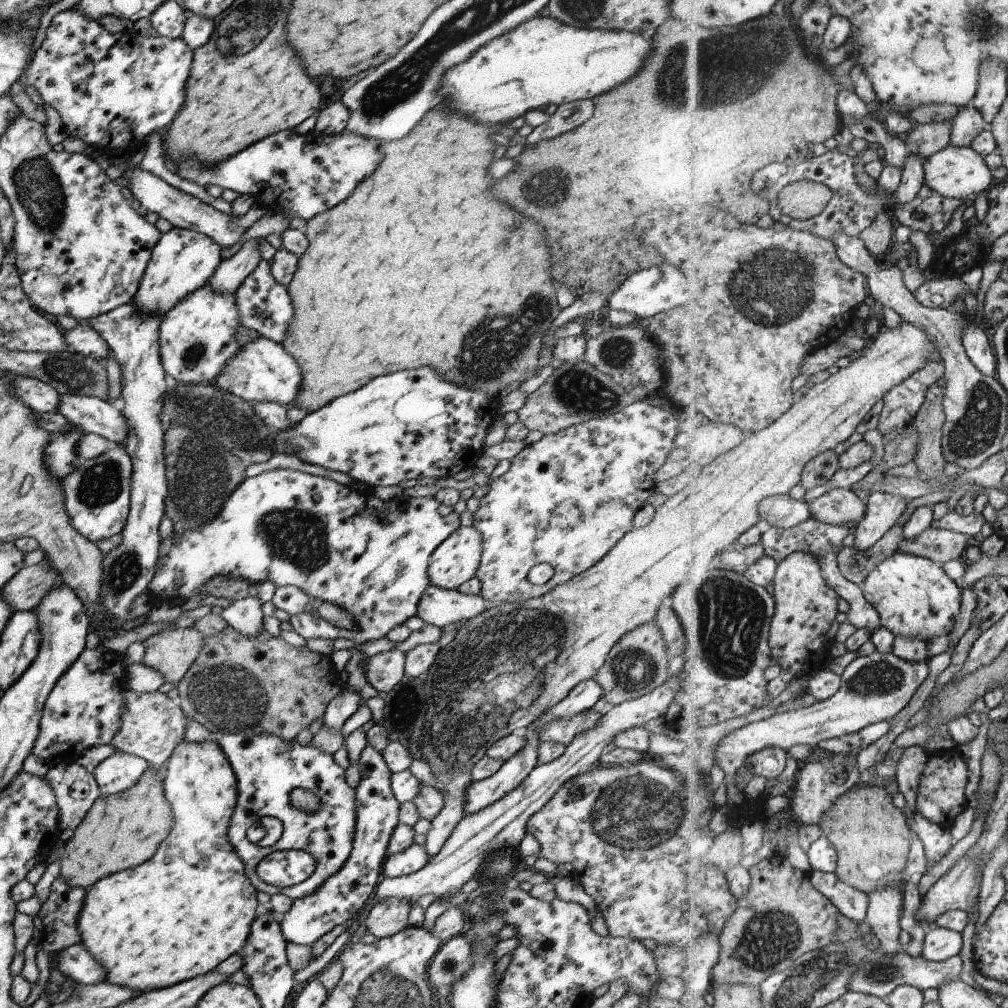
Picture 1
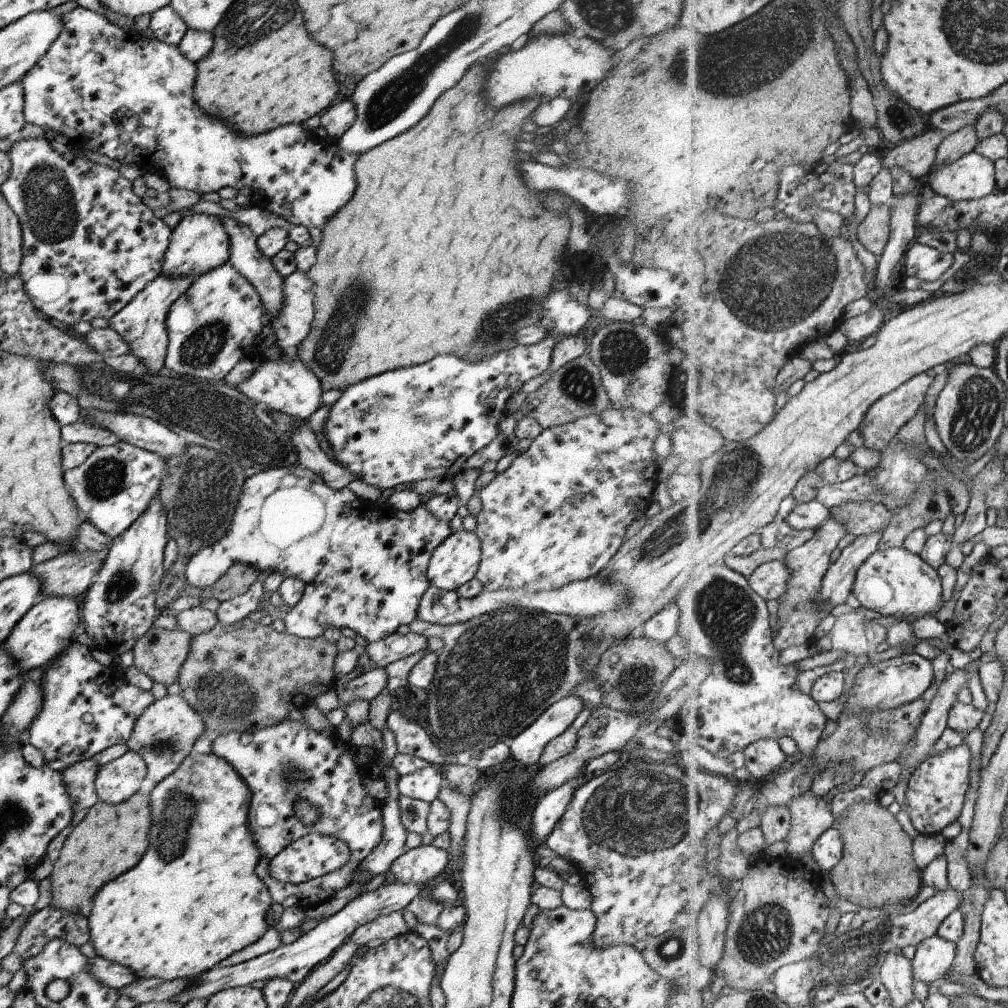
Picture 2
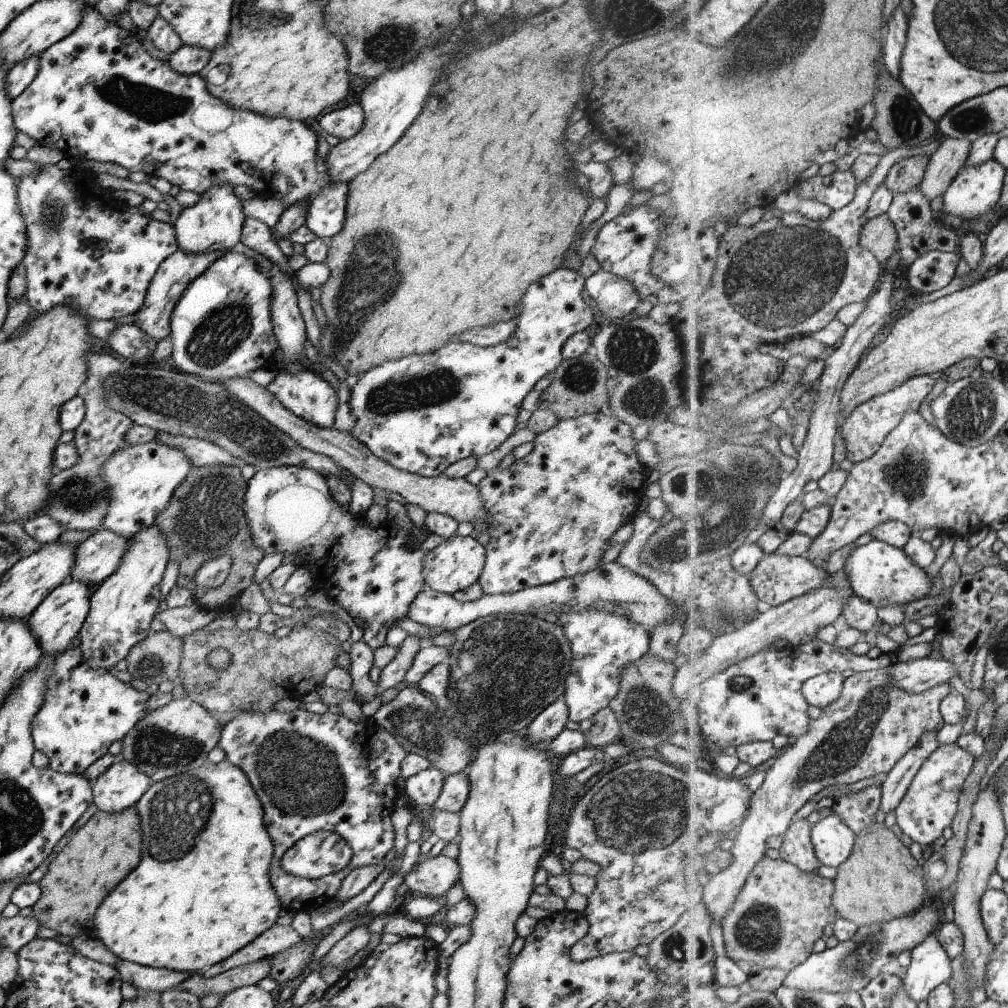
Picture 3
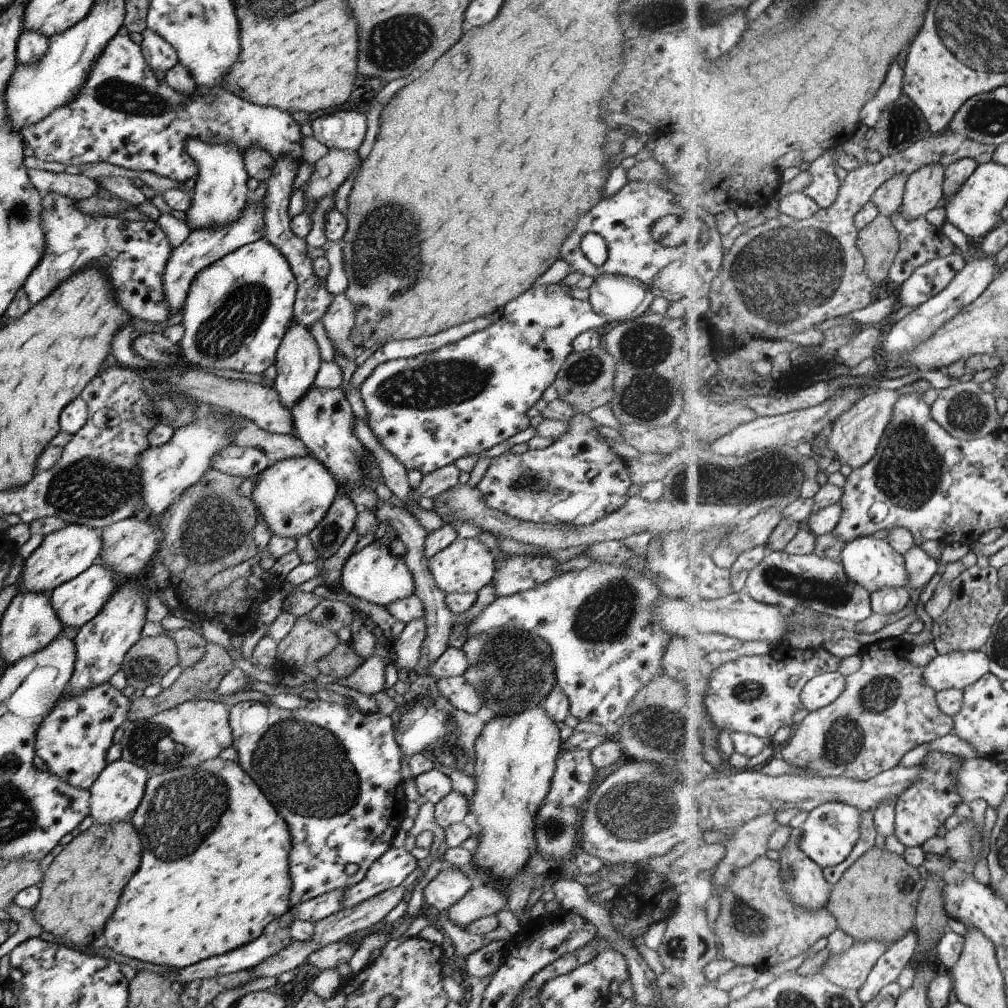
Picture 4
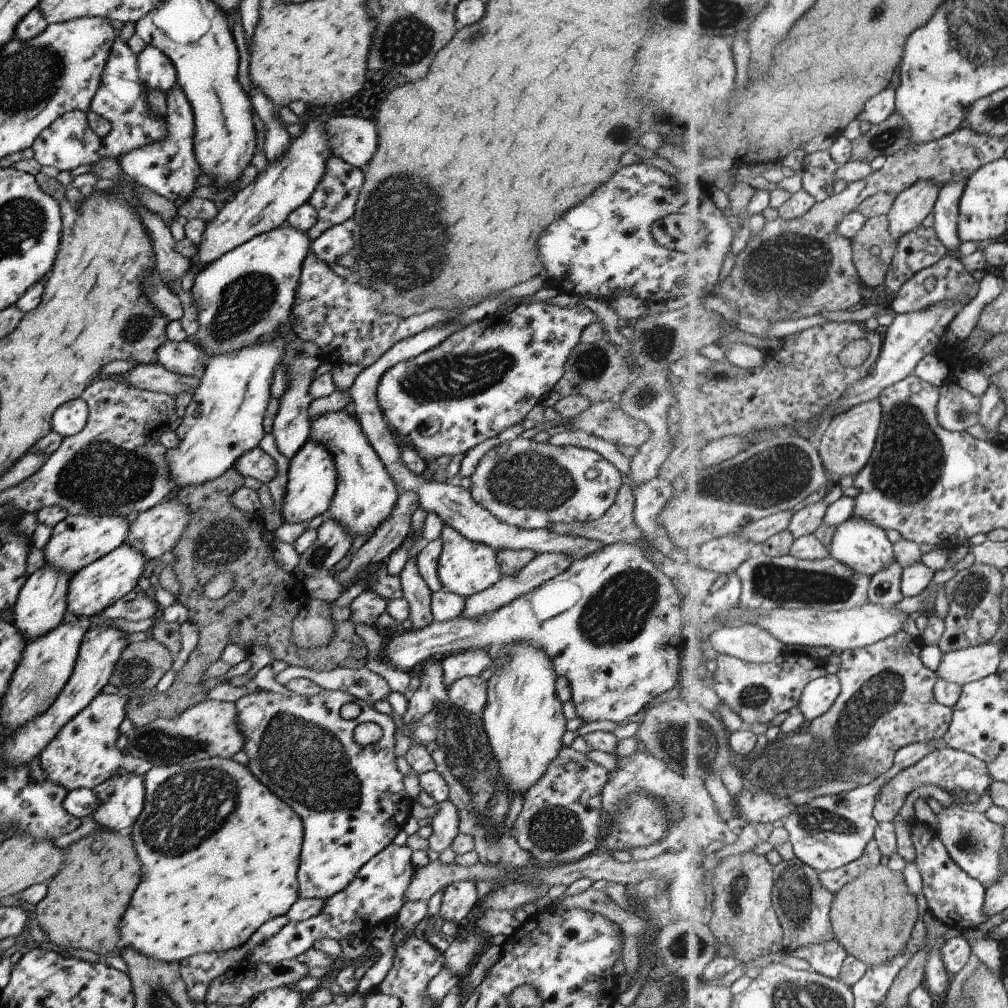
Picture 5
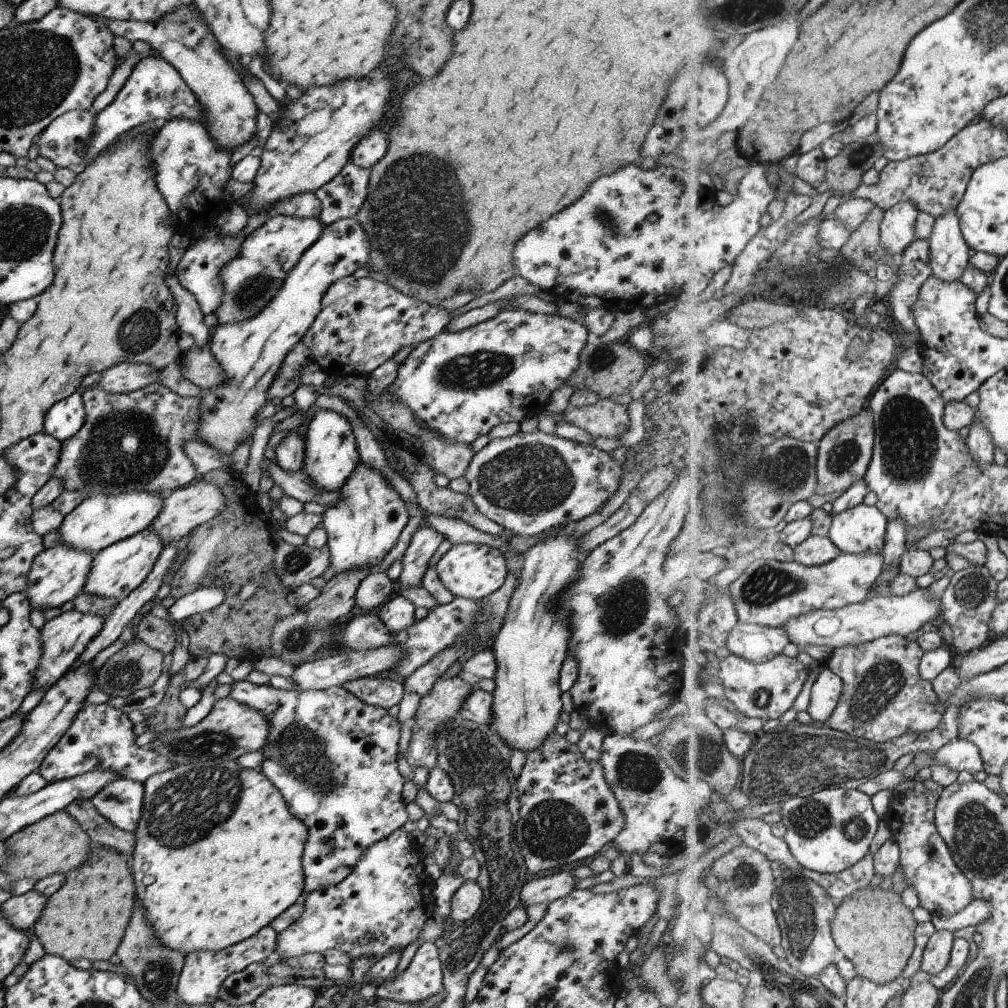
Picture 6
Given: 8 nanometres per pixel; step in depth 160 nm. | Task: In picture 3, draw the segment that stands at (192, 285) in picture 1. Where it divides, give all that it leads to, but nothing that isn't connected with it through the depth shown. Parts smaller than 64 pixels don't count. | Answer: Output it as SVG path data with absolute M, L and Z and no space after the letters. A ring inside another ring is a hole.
M230 185L211 187L200 196L193 205L184 208L177 218L172 221L176 247L188 255L202 255L205 253L225 253L238 249L240 230L244 214L241 212L240 202L231 192Z

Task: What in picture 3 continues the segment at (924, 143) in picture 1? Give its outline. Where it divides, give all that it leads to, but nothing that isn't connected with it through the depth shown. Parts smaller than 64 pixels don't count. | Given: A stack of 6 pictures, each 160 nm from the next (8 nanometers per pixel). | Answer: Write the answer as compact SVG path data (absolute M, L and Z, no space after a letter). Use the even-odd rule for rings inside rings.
M915 155L900 160L889 171L885 182L886 187L894 194L919 188L929 163L929 155Z

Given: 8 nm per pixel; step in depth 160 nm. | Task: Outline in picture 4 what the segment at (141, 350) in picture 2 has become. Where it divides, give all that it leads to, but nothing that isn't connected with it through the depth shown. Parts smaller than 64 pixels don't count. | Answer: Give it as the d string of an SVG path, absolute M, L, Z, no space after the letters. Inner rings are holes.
M247 202L244 211L241 213L242 215L234 223L216 229L191 231L181 244L170 250L170 255L165 261L162 272L163 302L164 306L167 307L169 318L180 312L189 285L202 268L213 264L213 262L240 246L263 238L263 211L262 202L257 205L249 205Z

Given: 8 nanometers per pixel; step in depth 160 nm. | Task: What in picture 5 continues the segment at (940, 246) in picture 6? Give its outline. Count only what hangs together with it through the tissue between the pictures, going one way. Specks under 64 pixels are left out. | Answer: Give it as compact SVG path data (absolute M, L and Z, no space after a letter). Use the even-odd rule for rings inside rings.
M967 177L950 180L940 190L938 202L934 206L936 233L946 244L949 254L956 254L958 246L962 243L958 233L958 216L960 202L968 183Z

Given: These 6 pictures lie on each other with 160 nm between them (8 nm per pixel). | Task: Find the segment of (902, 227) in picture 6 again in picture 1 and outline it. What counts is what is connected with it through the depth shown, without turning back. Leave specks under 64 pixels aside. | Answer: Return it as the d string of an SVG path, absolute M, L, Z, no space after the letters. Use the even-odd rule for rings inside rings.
M971 103L963 107L961 114L957 116L953 124L953 135L951 144L955 146L971 147L975 138L982 134L989 126L983 118L983 114Z

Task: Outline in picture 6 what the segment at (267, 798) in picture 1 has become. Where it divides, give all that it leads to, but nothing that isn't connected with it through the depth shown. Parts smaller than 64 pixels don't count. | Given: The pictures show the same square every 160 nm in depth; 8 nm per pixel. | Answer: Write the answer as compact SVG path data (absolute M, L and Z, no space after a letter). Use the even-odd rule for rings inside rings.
M248 681L233 682L231 691L228 694L233 700L244 704L257 712L260 712L268 722L268 733L261 748L262 761L260 770L269 782L281 793L289 812L299 819L307 829L307 838L303 845L301 855L301 866L303 871L303 886L301 897L305 897L312 891L324 889L325 887L335 886L344 879L359 857L372 844L387 838L395 829L400 829L407 821L405 805L401 799L401 786L406 780L399 774L397 763L397 740L399 738L399 724L395 717L389 716L386 709L374 707L367 703L361 702L356 696L347 692L343 687L331 687L326 689L311 689L306 691L274 689L270 685L256 685Z

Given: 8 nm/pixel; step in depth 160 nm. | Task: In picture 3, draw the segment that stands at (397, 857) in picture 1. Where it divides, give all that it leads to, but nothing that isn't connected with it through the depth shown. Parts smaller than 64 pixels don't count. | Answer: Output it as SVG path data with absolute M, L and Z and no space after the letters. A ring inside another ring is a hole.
M437 854L418 856L419 862L403 875L401 882L407 886L407 892L428 896L444 901L445 893L453 882L458 882L458 866L456 859Z

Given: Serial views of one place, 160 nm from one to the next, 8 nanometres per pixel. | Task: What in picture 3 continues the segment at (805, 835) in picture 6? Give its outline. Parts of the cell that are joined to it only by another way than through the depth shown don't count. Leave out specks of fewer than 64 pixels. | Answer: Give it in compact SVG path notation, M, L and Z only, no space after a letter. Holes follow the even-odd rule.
M833 809L829 816L817 822L812 830L812 843L822 865L838 869L854 852L856 835Z

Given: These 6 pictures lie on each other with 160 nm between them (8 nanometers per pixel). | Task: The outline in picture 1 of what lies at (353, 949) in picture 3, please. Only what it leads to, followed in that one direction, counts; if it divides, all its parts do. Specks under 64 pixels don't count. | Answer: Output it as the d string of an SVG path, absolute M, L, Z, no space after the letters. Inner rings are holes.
M389 897L371 906L365 926L375 938L391 936L407 926L410 904L405 899Z

